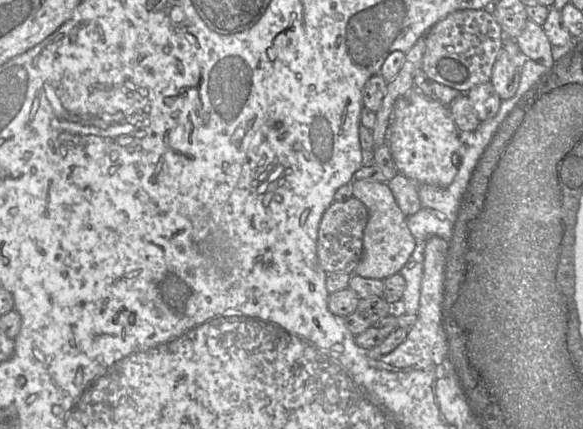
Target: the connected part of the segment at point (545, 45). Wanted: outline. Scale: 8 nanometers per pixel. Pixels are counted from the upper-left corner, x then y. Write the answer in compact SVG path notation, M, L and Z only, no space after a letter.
M528 21L523 32L516 39L516 43L525 58L547 68L553 66L552 45L543 27Z

